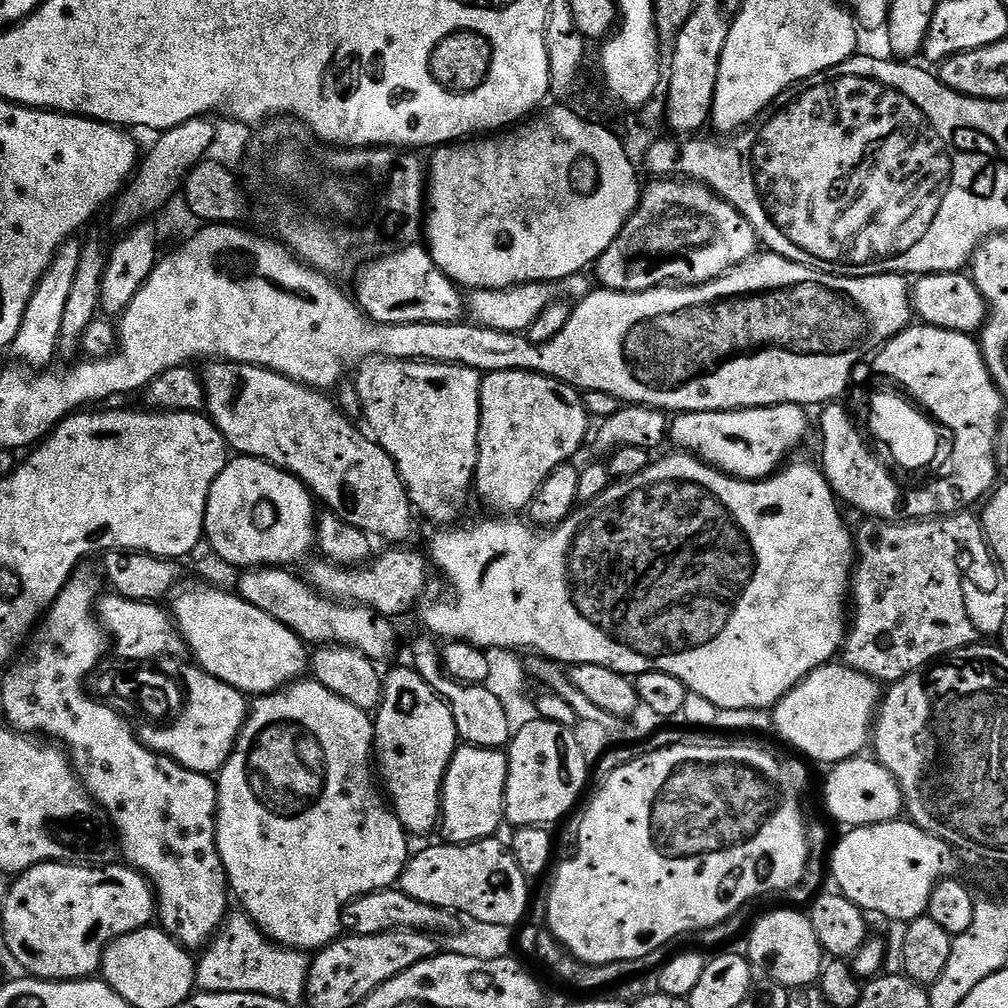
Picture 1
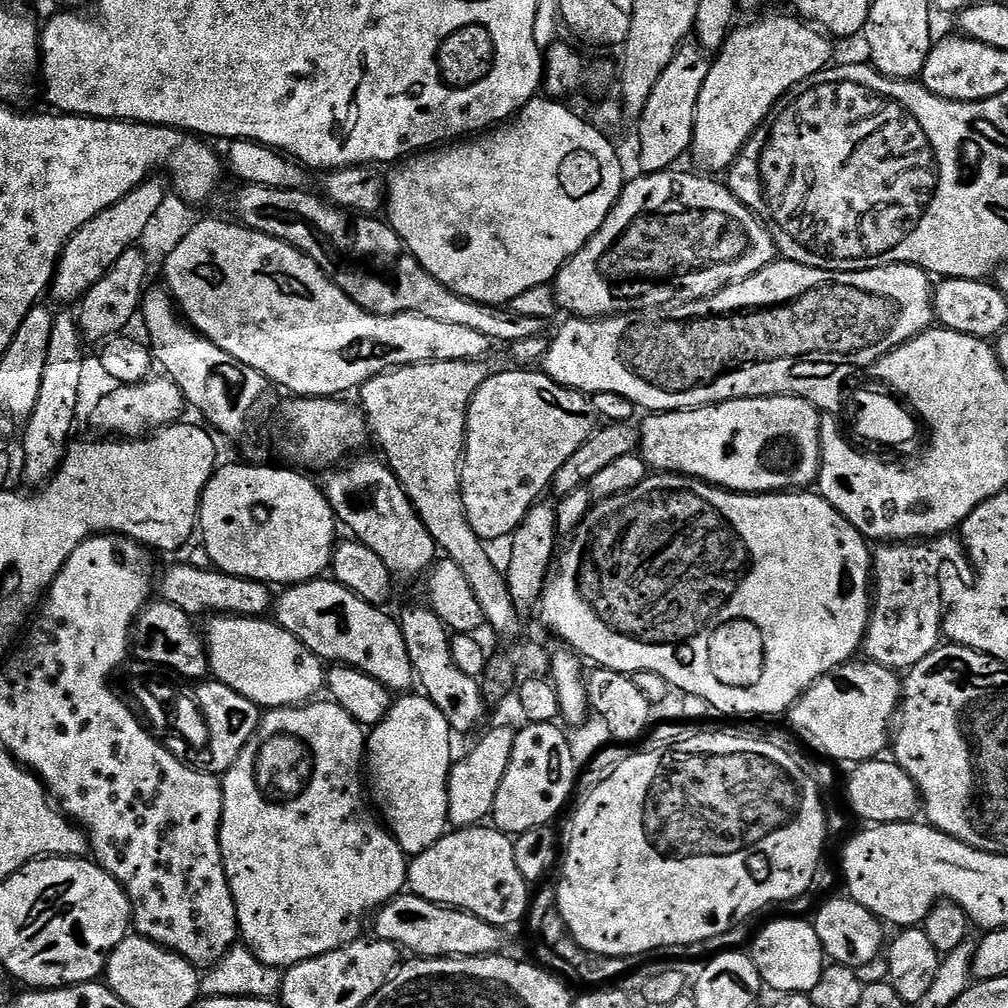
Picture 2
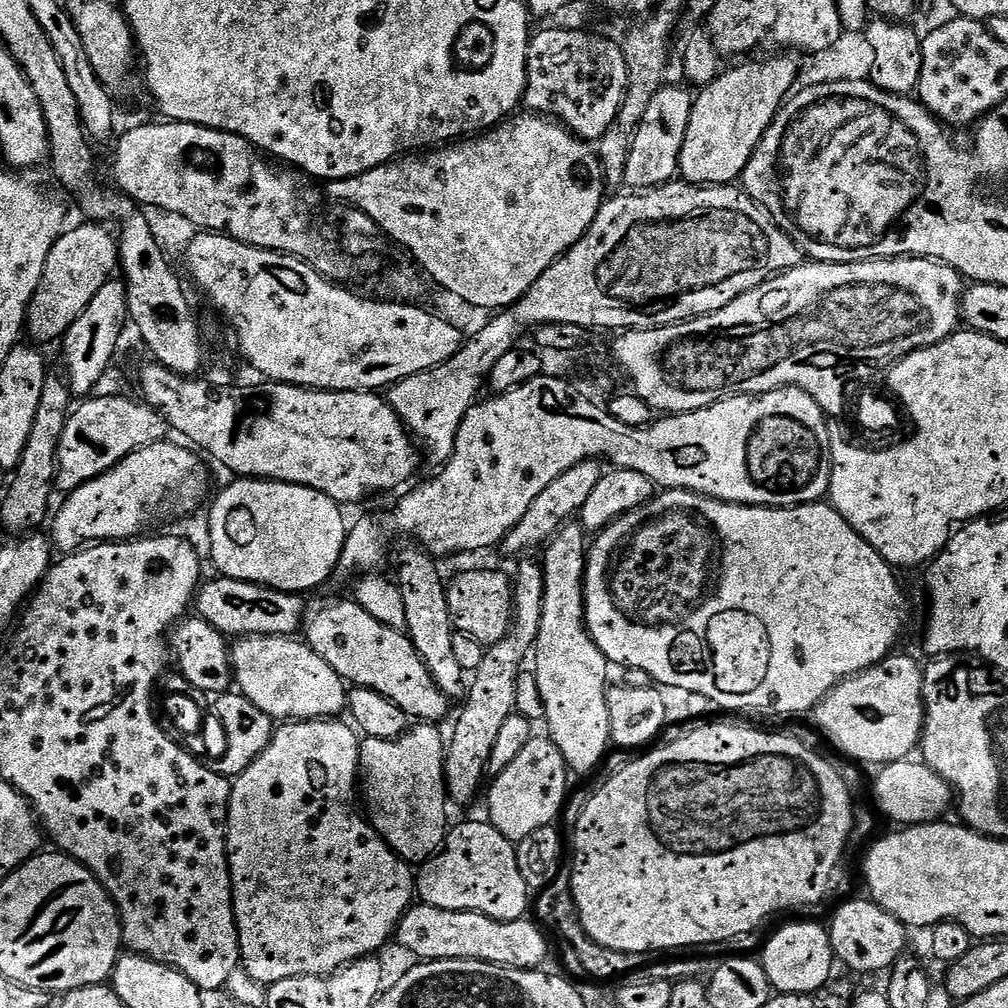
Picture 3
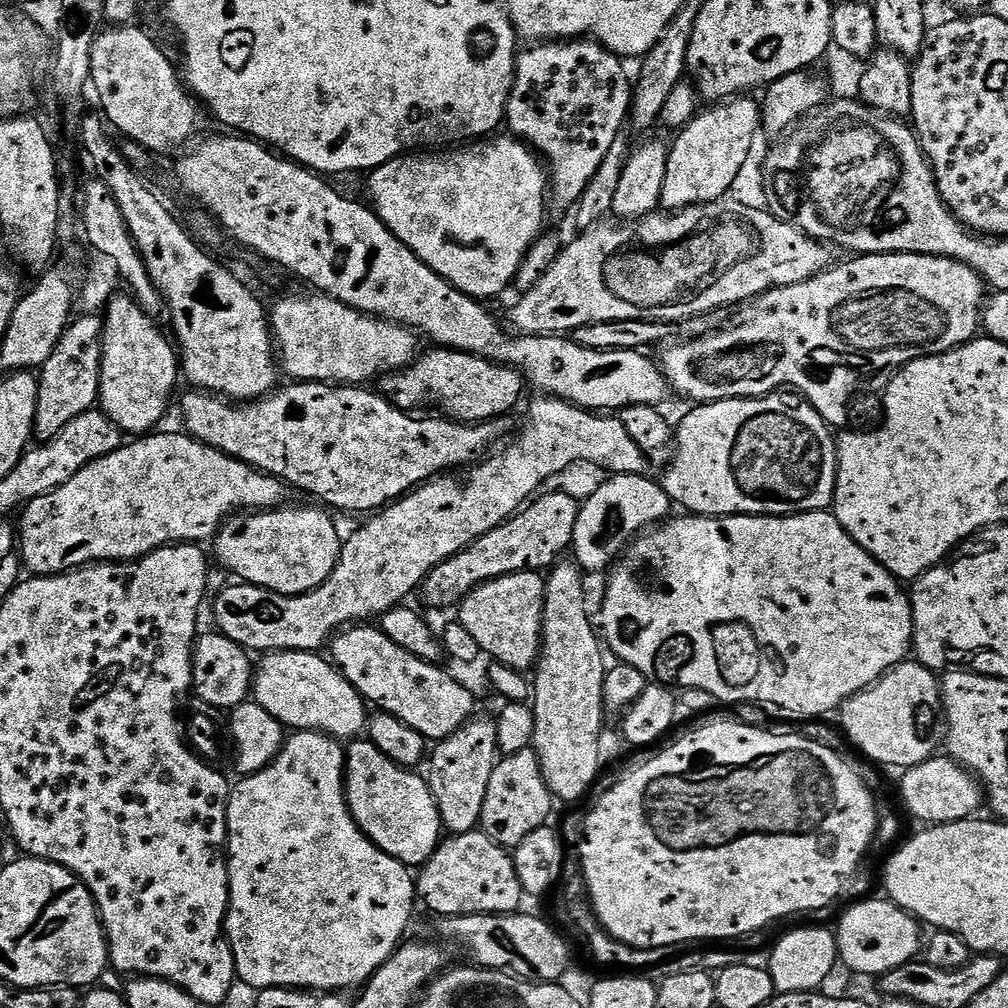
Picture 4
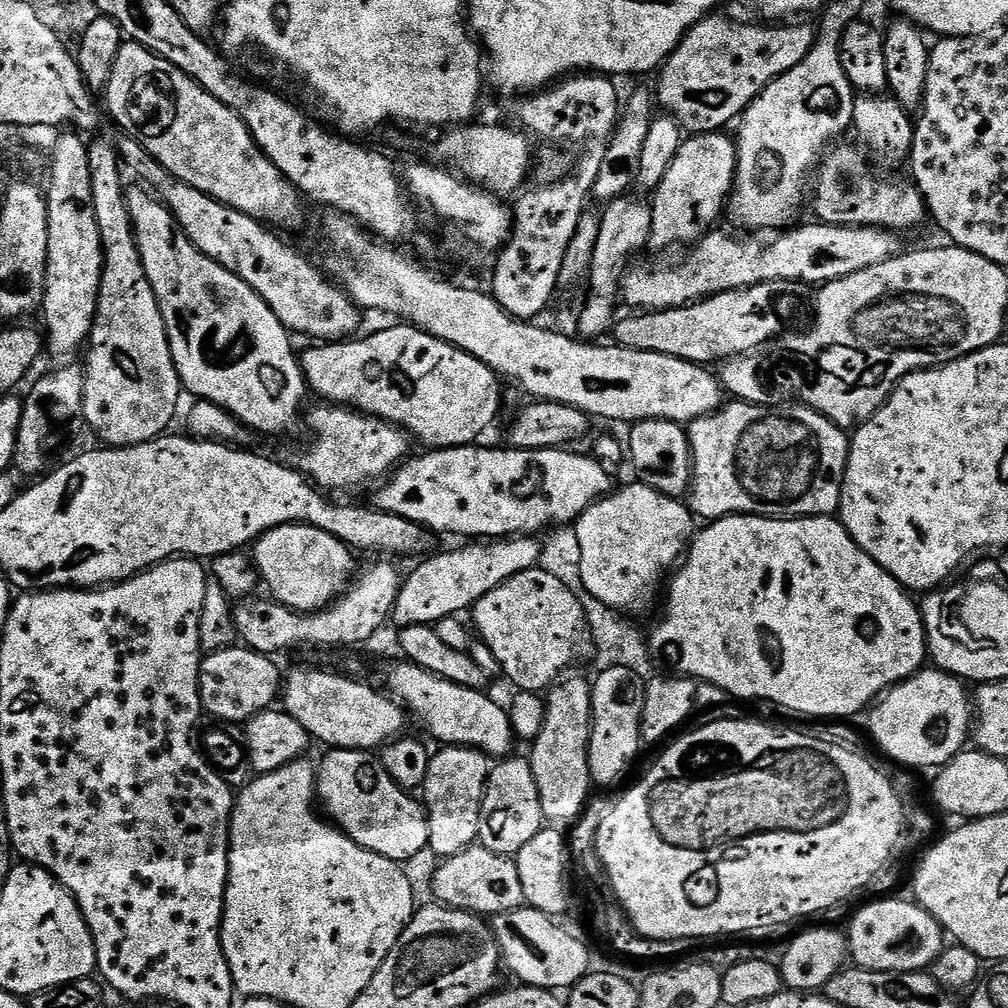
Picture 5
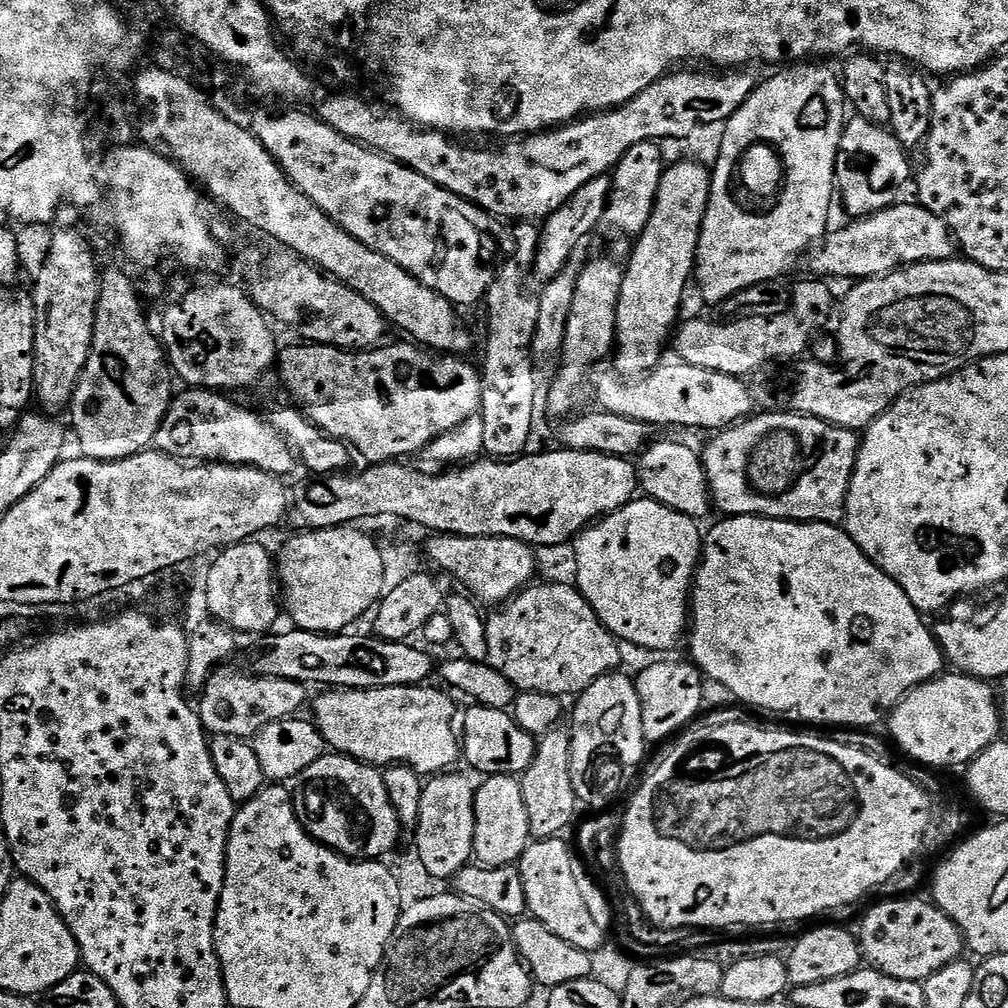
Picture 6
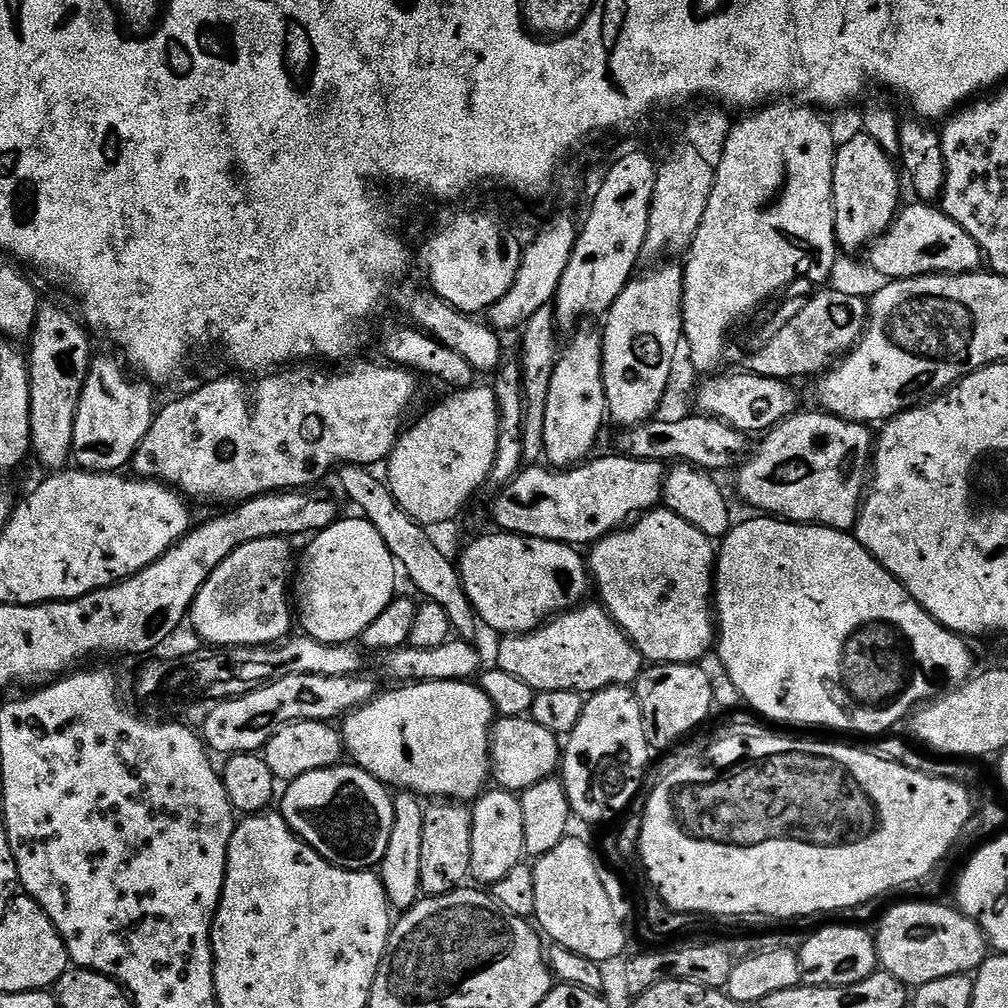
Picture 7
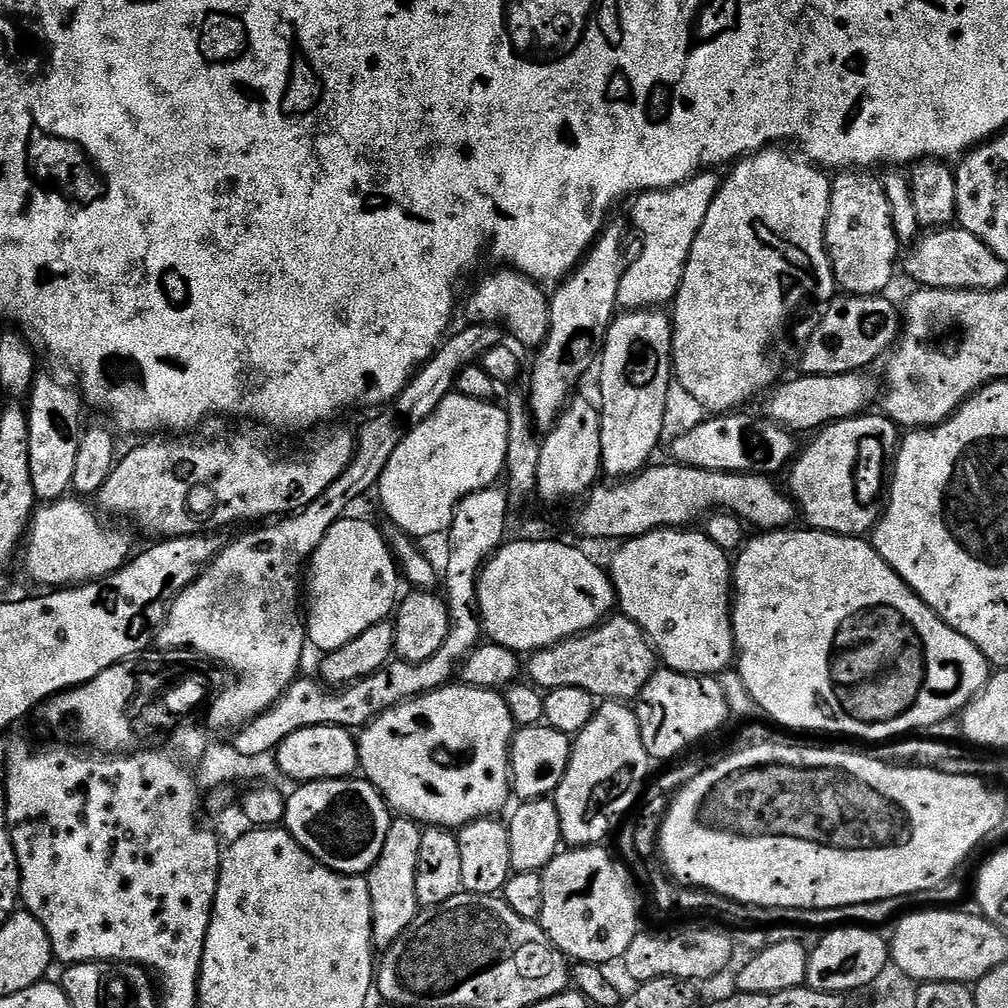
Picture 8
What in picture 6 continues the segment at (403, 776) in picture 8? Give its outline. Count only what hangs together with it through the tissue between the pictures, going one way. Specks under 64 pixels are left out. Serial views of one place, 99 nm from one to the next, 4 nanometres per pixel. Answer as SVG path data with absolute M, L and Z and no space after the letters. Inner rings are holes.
M390 686L389 688L346 688L343 690L324 690L311 705L316 729L322 734L325 745L333 753L341 756L353 756L373 766L391 766L407 764L421 777L431 778L443 774L453 767L452 764L462 756L462 740L458 735L456 704L447 691L439 692L429 686Z

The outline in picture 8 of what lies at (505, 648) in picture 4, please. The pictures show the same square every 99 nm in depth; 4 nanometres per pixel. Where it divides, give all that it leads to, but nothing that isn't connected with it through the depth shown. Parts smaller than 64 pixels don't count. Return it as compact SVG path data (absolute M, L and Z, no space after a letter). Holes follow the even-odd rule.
M609 615L588 632L572 636L549 648L540 648L526 660L526 676L541 690L578 686L604 702L632 702L658 670L658 657L648 635L630 617Z

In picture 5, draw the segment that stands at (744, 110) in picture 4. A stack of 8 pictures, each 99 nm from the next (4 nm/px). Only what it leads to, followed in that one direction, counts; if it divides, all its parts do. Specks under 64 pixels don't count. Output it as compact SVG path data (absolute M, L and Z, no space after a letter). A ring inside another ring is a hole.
M723 131L692 134L681 143L674 162L668 164L662 182L654 189L652 205L652 239L651 247L672 248L675 244L691 246L713 227L720 212L725 211L726 201L734 187L736 179L736 141Z

